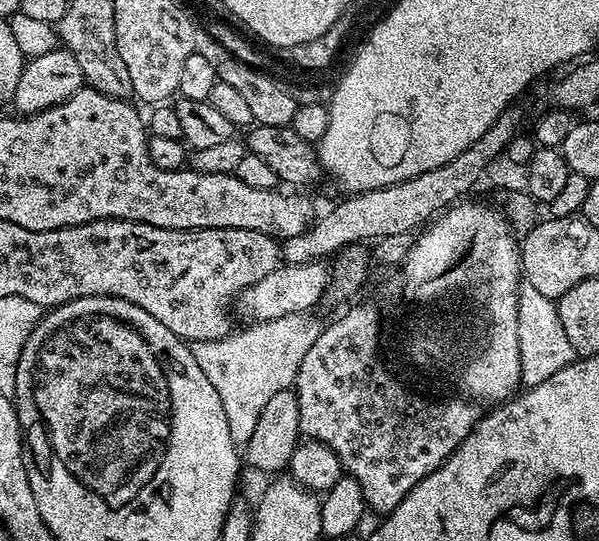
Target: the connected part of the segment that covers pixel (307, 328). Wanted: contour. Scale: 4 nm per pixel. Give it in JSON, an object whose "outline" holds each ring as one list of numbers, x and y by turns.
{"outline":[[309,312,279,316,275,320,246,325,246,330,231,332,226,338,192,343,191,349,199,368,203,368,203,376,211,380,215,392,219,392,219,400,223,400,227,429,237,447,244,448,251,440,255,424,271,396,296,383,299,364,303,364,303,356,307,356,323,329,322,323,317,323,313,316]]}

